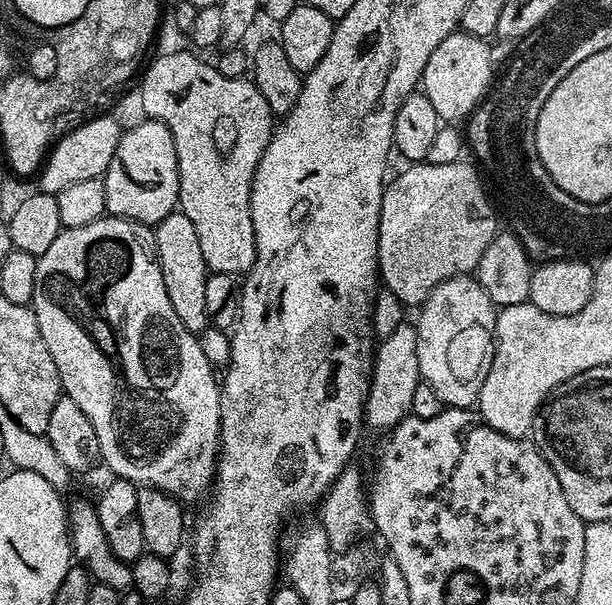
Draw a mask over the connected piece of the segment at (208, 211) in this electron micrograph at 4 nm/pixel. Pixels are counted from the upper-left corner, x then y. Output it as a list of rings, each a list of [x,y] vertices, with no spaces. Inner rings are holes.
[[[164,53],[146,70],[140,81],[140,105],[144,108],[143,116],[160,121],[174,139],[180,176],[178,209],[194,223],[194,231],[198,231],[202,259],[206,259],[213,273],[243,275],[252,268],[256,258],[250,195],[254,171],[274,132],[274,114],[252,79],[222,75],[215,64],[208,62],[207,65],[192,53]]]

